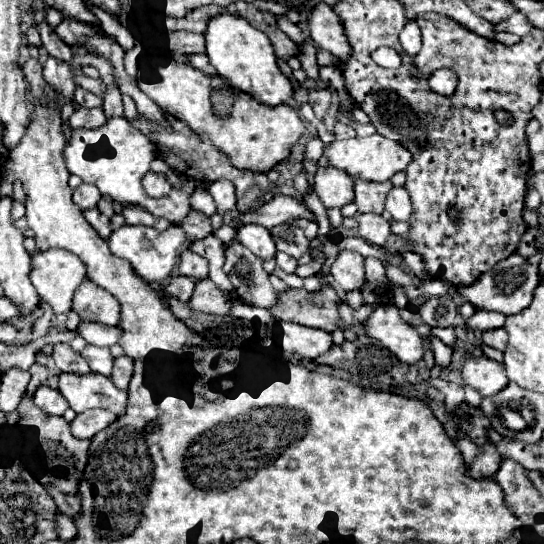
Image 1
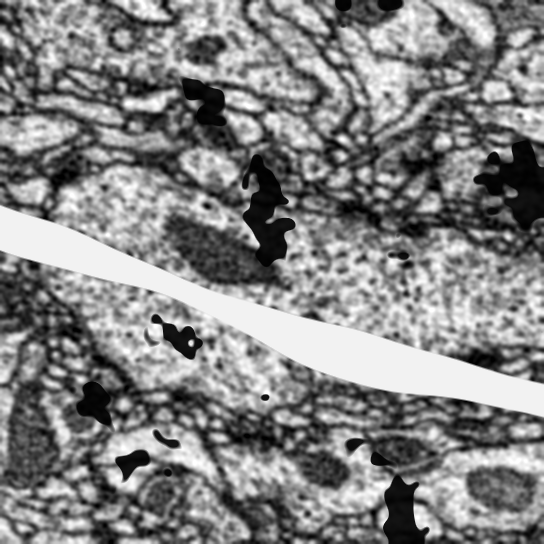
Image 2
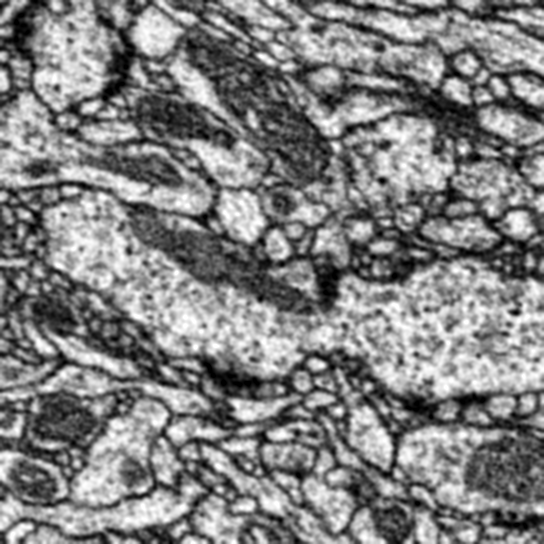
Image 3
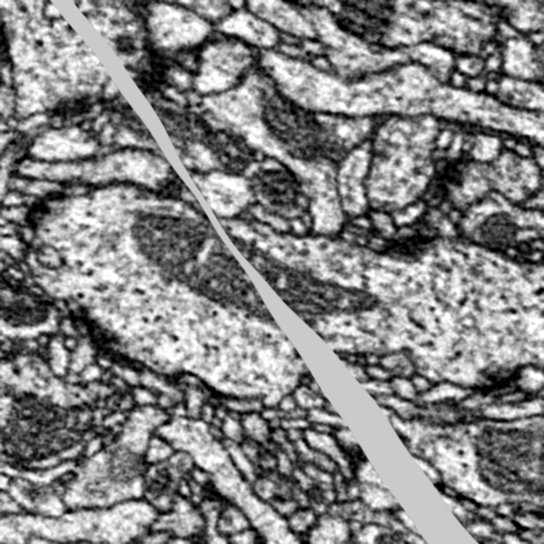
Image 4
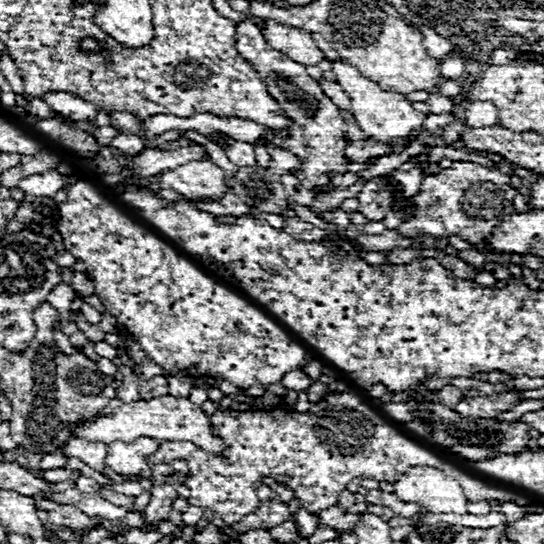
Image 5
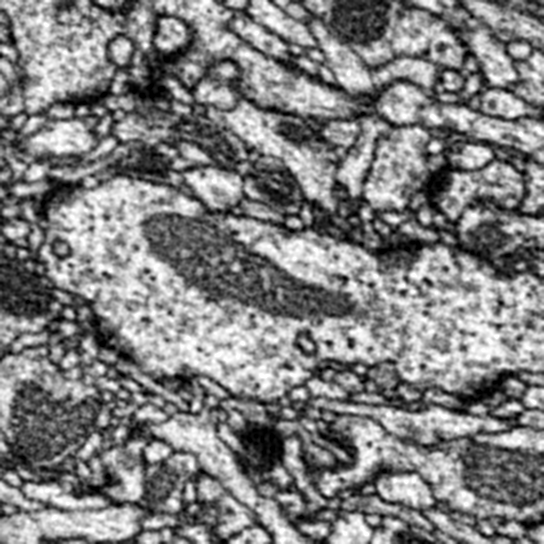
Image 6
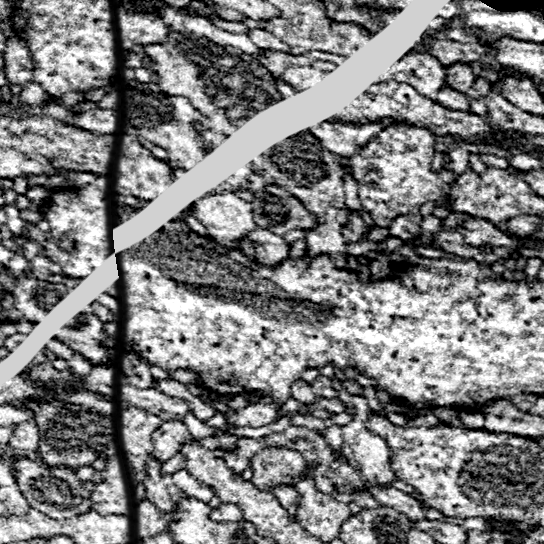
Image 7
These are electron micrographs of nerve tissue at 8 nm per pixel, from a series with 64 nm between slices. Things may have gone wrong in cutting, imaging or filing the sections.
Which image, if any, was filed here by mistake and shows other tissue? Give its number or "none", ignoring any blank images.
1

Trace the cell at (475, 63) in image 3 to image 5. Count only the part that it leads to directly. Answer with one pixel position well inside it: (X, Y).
(439, 104)

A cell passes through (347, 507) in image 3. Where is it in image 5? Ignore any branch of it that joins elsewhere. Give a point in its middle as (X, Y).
(374, 532)

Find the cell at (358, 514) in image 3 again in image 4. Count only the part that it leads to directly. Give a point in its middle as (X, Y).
(378, 543)

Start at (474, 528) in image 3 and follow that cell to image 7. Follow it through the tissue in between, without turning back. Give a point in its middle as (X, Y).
(452, 535)

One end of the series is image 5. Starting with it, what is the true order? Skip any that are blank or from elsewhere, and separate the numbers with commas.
5, 2, 6, 4, 7, 3

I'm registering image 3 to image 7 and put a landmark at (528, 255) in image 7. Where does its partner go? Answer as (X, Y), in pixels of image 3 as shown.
(526, 247)

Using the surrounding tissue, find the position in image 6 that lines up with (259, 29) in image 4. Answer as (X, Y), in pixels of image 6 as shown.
(254, 33)

